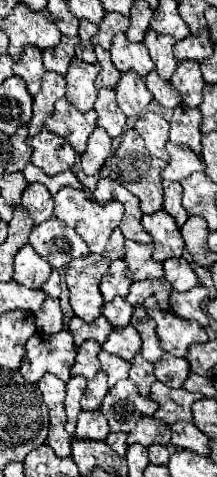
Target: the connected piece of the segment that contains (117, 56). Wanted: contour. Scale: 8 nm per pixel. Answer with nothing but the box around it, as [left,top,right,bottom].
[112,34,154,78]

